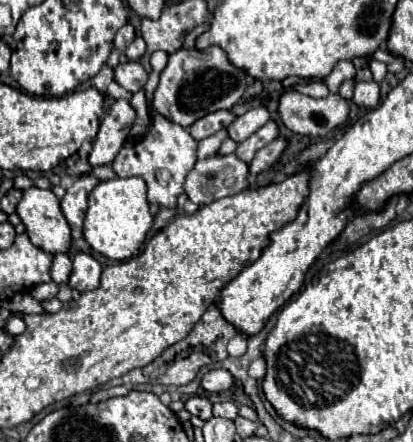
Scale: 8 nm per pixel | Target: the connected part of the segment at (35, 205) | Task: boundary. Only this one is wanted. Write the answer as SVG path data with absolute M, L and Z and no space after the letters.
M30 187L24 191L16 213L20 215L22 223L26 225L26 233L30 241L50 253L68 253L72 245L70 225L60 209L60 201L50 189Z

